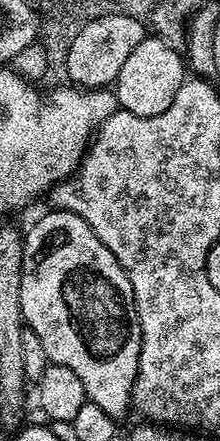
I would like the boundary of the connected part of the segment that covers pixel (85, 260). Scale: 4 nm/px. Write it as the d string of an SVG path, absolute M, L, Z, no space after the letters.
M50 210L30 229L25 229L22 242L22 277L20 278L20 306L25 327L40 334L44 354L48 354L51 364L68 366L84 382L86 399L104 410L104 414L121 418L131 411L130 395L138 377L140 362L140 322L134 305L132 282L120 266L120 262L96 238L92 226L71 212Z

